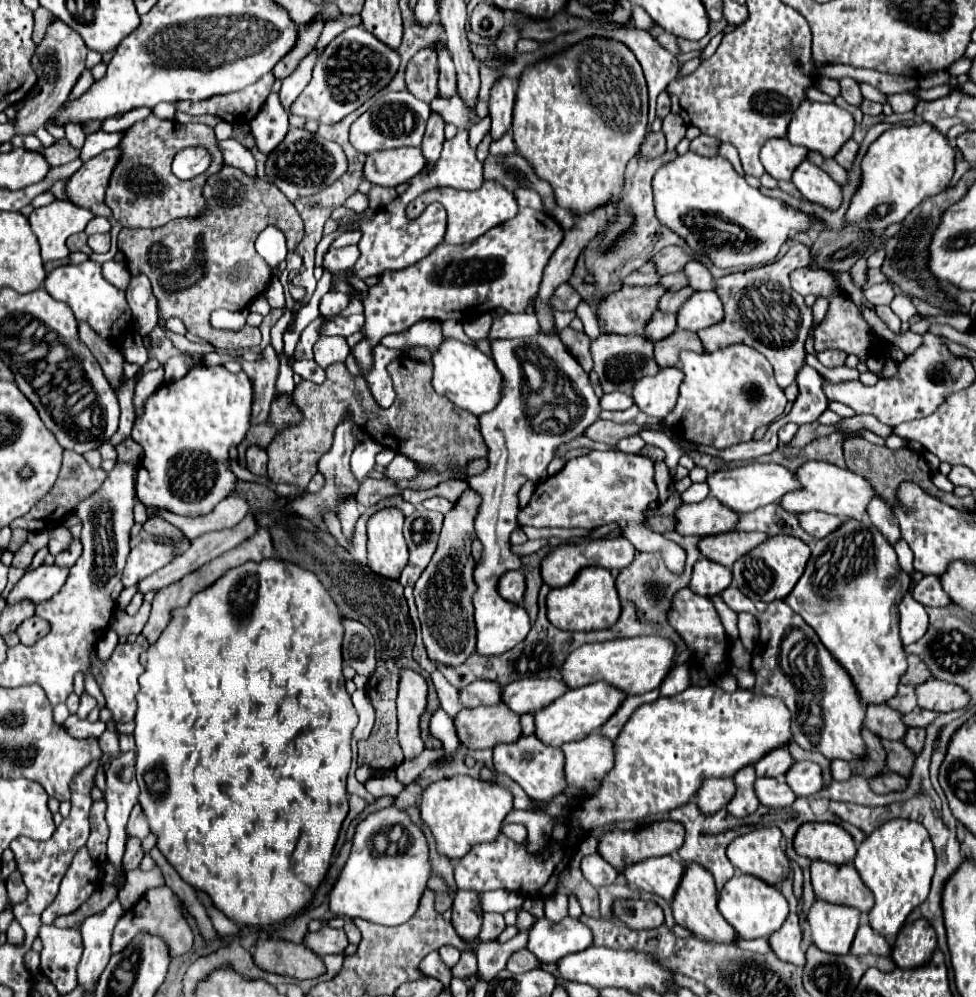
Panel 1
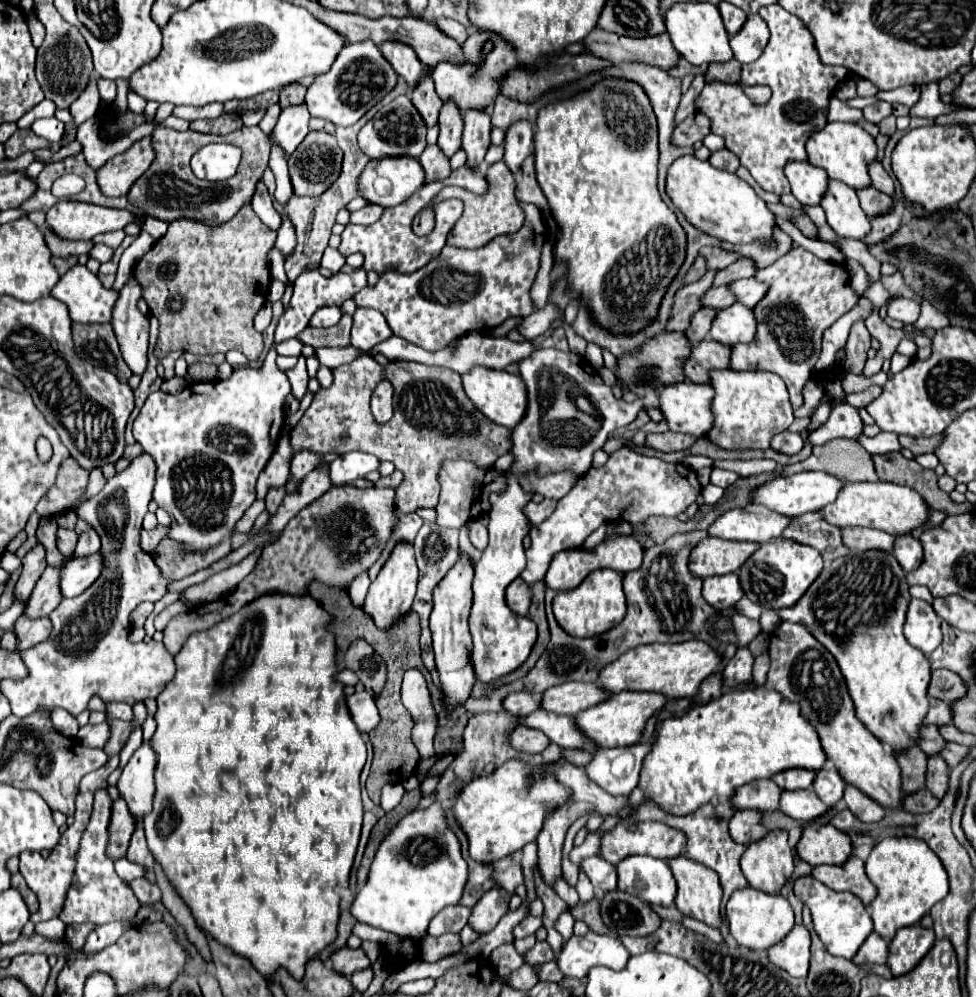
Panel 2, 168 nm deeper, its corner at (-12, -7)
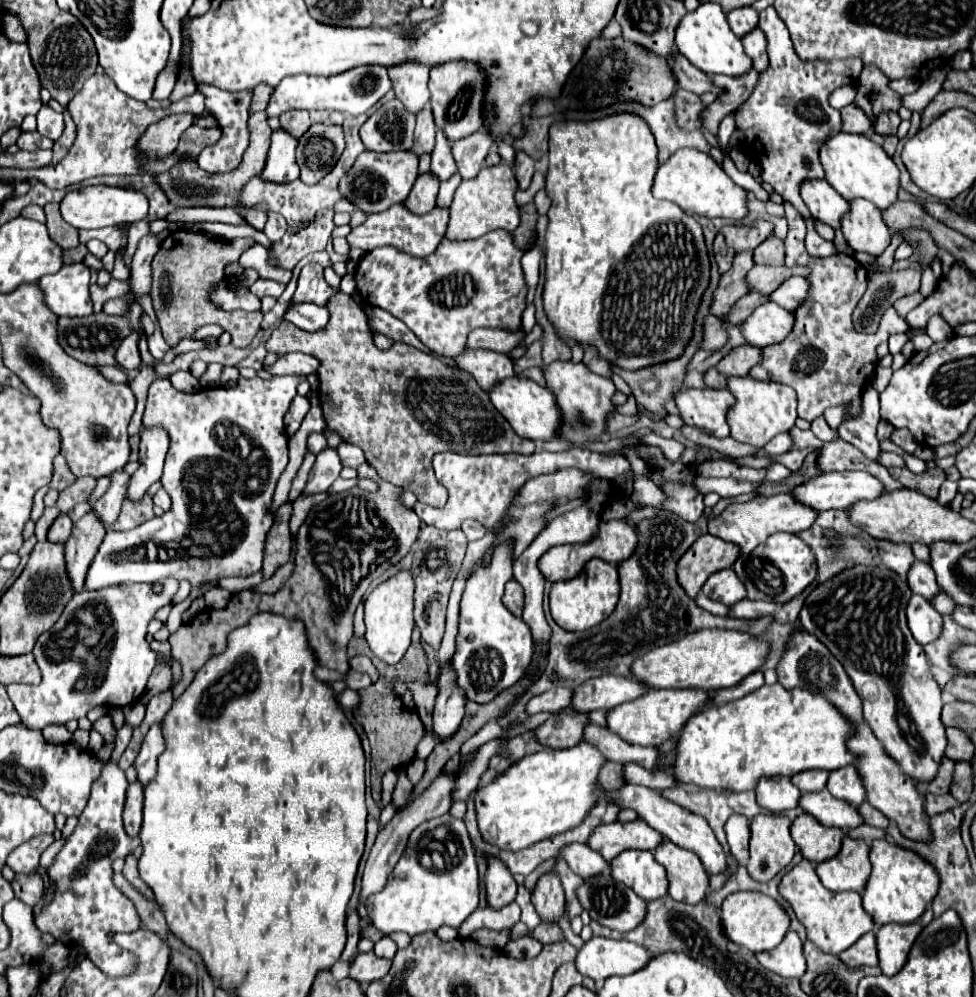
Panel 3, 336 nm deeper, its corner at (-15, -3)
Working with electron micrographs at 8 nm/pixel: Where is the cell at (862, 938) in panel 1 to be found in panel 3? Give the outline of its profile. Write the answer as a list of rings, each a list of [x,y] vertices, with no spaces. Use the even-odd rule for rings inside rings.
[[[868,932],[864,934],[852,948],[844,950],[838,954],[844,964],[850,968],[860,968],[860,966],[878,966],[878,950],[876,950],[876,934]]]

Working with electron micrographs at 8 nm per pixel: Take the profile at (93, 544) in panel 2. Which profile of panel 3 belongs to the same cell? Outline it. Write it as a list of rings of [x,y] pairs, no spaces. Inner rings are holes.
[[[122,470],[114,472],[108,492],[92,504],[92,512],[104,524],[104,528],[112,528],[112,524],[118,520],[118,514],[120,514],[120,508],[122,508],[122,500],[124,500],[124,484],[126,482],[128,482],[128,474],[126,472],[122,472]]]

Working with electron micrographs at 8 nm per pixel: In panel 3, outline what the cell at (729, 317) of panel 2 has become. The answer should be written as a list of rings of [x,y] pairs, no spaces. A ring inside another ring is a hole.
[[[764,302],[742,322],[740,332],[750,346],[764,348],[784,340],[790,328],[792,328],[792,312],[780,308],[778,304]]]

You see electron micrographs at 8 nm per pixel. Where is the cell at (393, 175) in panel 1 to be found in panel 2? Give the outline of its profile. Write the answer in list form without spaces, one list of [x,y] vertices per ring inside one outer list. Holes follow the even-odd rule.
[[[397,156],[369,160],[359,176],[359,194],[369,202],[391,208],[423,186],[425,172],[415,158]]]

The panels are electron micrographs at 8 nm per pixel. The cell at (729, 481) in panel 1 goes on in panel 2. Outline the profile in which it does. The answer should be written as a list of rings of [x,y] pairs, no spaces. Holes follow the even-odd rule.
[[[799,472],[793,476],[781,476],[775,478],[767,484],[763,484],[761,488],[757,488],[753,492],[753,502],[757,504],[765,504],[769,510],[775,510],[779,514],[785,516],[801,516],[807,512],[819,512],[821,508],[825,508],[827,504],[831,504],[837,498],[837,492],[845,486],[845,482],[841,482],[839,478],[825,474],[825,472]]]

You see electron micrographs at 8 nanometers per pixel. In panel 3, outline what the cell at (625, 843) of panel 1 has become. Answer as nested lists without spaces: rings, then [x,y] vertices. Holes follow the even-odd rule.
[[[632,820],[632,822],[612,822],[612,824],[600,824],[590,840],[588,846],[596,852],[600,852],[608,862],[616,858],[620,852],[636,848],[636,850],[656,850],[664,840],[664,834],[650,828],[644,820]]]

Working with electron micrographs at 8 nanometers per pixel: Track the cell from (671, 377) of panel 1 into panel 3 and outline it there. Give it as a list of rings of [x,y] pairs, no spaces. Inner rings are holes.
[[[684,388],[676,392],[674,400],[688,426],[708,430],[716,438],[726,438],[730,434],[726,412],[732,406],[732,394],[728,390]]]

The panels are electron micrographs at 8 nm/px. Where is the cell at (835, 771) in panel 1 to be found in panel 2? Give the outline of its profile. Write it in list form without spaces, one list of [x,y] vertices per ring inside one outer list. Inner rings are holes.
[[[847,784],[847,790],[845,790],[845,806],[861,820],[861,822],[879,822],[883,820],[885,816],[885,810],[883,806],[879,806],[877,802],[869,800],[869,796],[865,796],[863,792],[859,792],[855,786]]]

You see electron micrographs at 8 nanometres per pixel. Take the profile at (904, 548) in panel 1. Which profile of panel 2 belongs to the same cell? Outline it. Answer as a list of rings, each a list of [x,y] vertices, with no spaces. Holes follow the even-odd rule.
[[[917,598],[911,600],[907,610],[905,636],[909,644],[919,648],[925,656],[929,656],[941,644],[941,618],[927,602]]]

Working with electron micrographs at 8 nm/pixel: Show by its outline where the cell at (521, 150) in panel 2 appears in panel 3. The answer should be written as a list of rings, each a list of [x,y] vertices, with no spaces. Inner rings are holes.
[[[518,150],[516,152],[516,160],[514,160],[514,172],[516,172],[516,180],[518,180],[518,186],[520,188],[528,188],[530,180],[532,180],[532,174],[534,174],[534,168],[536,162],[534,158],[530,158],[524,150]]]

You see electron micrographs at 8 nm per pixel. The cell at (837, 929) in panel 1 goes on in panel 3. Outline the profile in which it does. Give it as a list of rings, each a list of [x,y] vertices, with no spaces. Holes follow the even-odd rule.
[[[802,860],[780,882],[780,894],[792,904],[798,920],[806,926],[808,938],[828,954],[840,954],[848,950],[860,936],[874,930],[872,918],[862,908],[862,896],[858,892],[832,892],[824,888],[816,876],[816,864]]]

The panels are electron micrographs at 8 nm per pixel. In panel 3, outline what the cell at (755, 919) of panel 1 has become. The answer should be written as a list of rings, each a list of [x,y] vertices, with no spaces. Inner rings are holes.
[[[736,892],[730,894],[720,910],[720,920],[724,926],[726,936],[736,942],[738,946],[750,950],[750,952],[764,952],[772,950],[782,942],[782,936],[790,930],[790,916],[788,912],[770,896],[764,896],[762,892]]]

